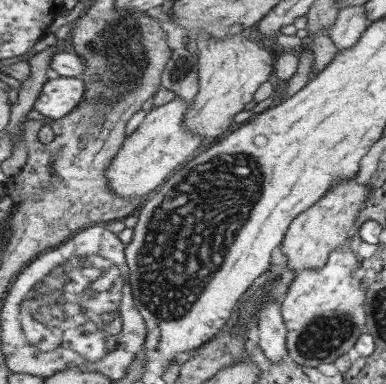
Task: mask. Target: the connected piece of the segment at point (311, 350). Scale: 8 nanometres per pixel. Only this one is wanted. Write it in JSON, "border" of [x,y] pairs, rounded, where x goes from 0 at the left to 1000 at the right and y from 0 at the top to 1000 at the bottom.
{"border":[[[899,638],[868,646],[834,698],[795,698],[767,708],[728,786],[728,823],[744,854],[746,927],[788,956],[821,958],[829,948],[855,948],[878,927],[896,924],[920,906],[927,880],[948,867],[948,771],[940,732],[912,742],[909,729],[925,703],[922,664]]]}

